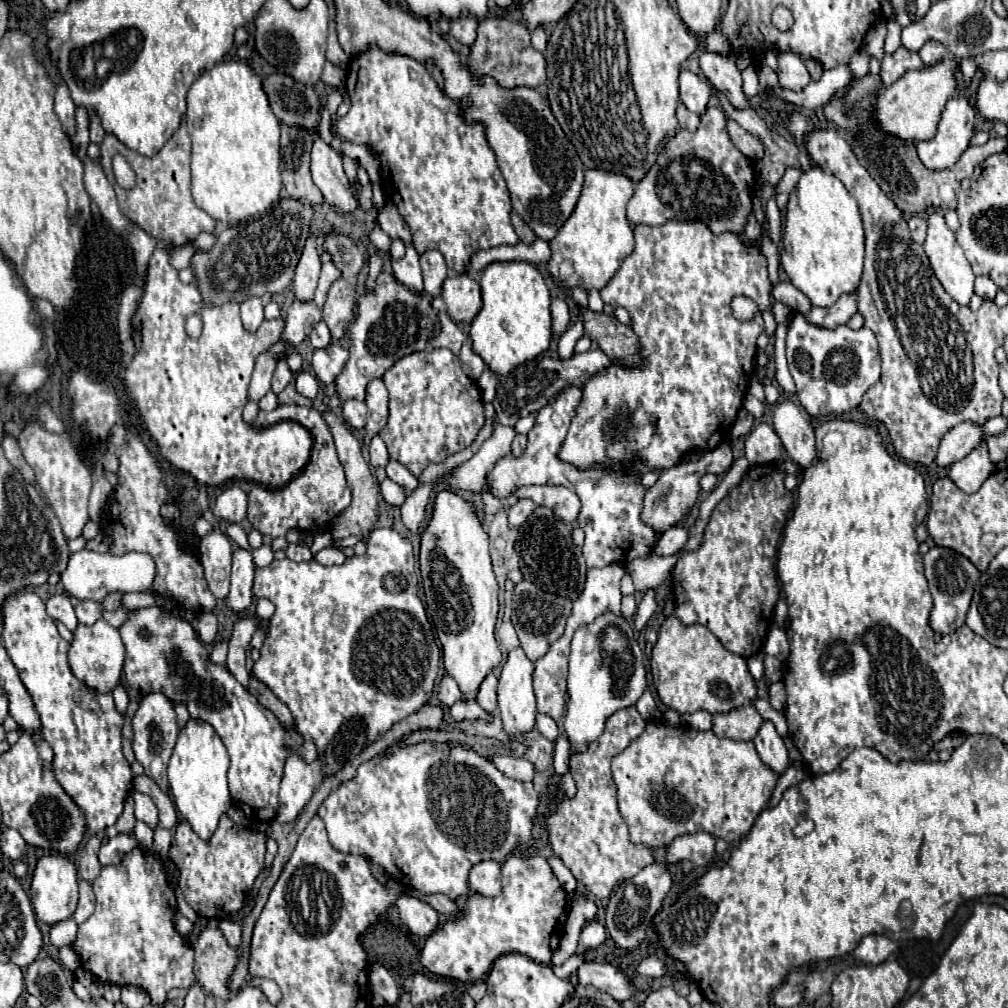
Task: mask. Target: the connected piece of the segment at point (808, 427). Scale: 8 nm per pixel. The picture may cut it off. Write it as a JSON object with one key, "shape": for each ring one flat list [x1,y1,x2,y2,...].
{"shape":[[784,401,774,411,774,431,782,439,782,445,792,461,800,467,808,467,816,457,814,445,814,429,810,419,806,419,800,409]]}

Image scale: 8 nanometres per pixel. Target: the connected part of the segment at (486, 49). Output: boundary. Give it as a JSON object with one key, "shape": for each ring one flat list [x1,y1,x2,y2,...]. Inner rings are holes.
{"shape":[[486,17,478,25,476,43,470,49,468,67,476,75,492,75,502,87,538,87,546,81,546,61,540,51,530,43,530,31,520,21,510,21,502,17]]}

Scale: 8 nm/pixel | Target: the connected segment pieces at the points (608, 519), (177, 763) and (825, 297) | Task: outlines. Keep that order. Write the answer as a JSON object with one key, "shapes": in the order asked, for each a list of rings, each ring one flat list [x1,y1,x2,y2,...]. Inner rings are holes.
{"shapes":[[[566,387,546,407,542,407,534,427,528,433,528,447,524,455,520,459,514,459,512,455,508,455,508,459,500,459,500,463,496,463,496,467,492,469,492,475,488,475,488,485,492,493,500,499,512,495,512,491,520,485,564,485,576,491,582,501,578,527,586,533,582,553,586,557,588,569,608,567,612,563,628,565,638,557,646,559,662,533,640,519,646,487,642,487,642,477,634,473,632,463,592,465,590,469,580,469,558,457,580,401,582,389]],[[188,719,188,723,182,727,178,735,178,741,174,745,168,763,168,779,170,779,170,793,174,797,176,809,180,811,180,817,186,819,202,839,212,837,212,833,218,827,220,815,224,815,232,807,226,783,228,767,230,767,228,751,218,733,214,731,214,727,200,719]],[[820,167,802,173,790,193,784,227,780,263,792,285,798,287,812,305,830,307,842,293,858,287,864,266,864,228,858,203,842,181,824,173]]]}

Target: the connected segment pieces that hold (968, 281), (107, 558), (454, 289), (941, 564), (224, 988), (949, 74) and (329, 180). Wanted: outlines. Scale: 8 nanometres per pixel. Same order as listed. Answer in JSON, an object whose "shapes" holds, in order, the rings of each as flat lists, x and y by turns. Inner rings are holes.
{"shapes":[[[932,213,928,217,928,235,926,235,926,241,924,241,924,251,930,259,930,265,936,273,936,277,938,277,938,281,946,289,946,293,952,299,956,299,960,305,968,305,970,297,974,295,974,273,972,273,972,267,970,267,962,247,956,243,954,233,946,225,942,213]],[[78,551,72,553,68,559,68,567,60,573,60,581,64,585,64,591,72,597,84,601,102,601,106,593,122,591,122,593,148,593,152,589,152,579,156,577,156,565,152,563,150,555,144,553,128,553,128,555,108,555,108,553,96,553,96,551]],[[466,273,444,281,442,299,448,307,448,315,456,323,470,323,482,307,480,285]],[[932,547,924,555,924,571,928,579,928,587,932,593,932,611,930,611,930,627,934,633,948,635,960,629,966,621,966,613,972,601,972,589,980,579,980,571,960,553,944,547]],[[208,919,206,929,200,933,196,941,196,979,204,987,206,993,216,995,220,999,228,999,228,975,232,967,236,967,236,949,224,943,224,937,218,929,219,920]],[[940,59,936,65,926,65,920,71,906,71,898,81,886,87,876,101,876,121,878,127,892,135,900,135,902,139,932,139,936,135,940,115,950,97,958,91,958,61,956,59]],[[316,135,312,149,312,179,324,193,324,199,338,211,350,215,360,209,360,201,354,195,358,185,350,183,342,169,340,153,332,151,332,147,326,145,320,135]]]}

